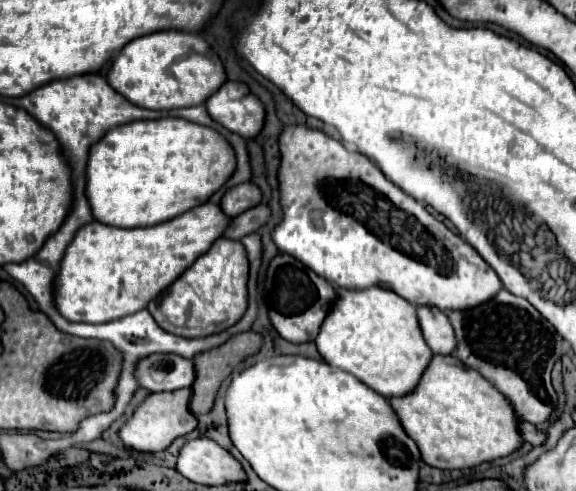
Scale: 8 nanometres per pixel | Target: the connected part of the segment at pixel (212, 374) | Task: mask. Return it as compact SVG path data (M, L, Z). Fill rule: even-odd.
M242 332L242 334L234 334L232 338L228 338L228 342L224 342L222 346L216 346L216 348L206 350L206 352L198 352L192 358L194 370L196 370L196 380L190 386L192 388L192 398L190 398L190 404L188 404L190 412L192 414L204 414L204 412L208 412L212 408L212 404L214 404L214 396L216 396L216 390L218 390L220 382L238 366L238 362L242 360L242 356L258 352L260 344L262 344L260 334L256 334L256 332Z

